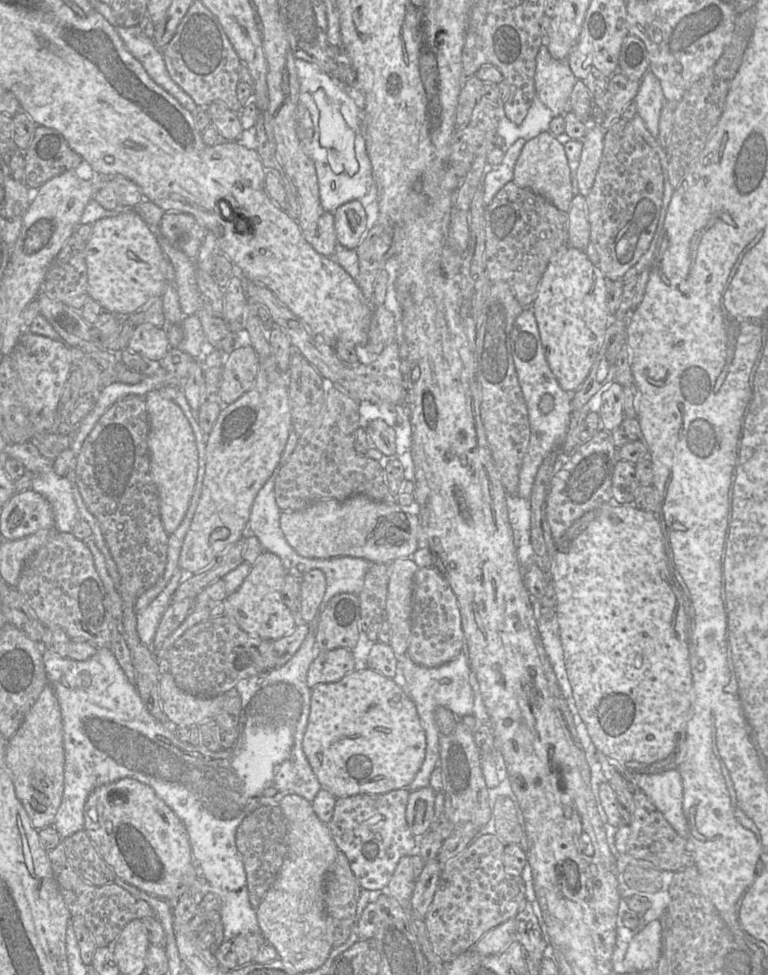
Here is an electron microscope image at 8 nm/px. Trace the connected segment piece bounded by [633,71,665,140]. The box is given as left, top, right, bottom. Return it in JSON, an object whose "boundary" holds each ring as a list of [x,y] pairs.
{"boundary":[[[648,71],[640,80],[639,90],[633,100],[637,114],[643,119],[651,135],[658,140],[659,120],[665,102],[659,79]]]}

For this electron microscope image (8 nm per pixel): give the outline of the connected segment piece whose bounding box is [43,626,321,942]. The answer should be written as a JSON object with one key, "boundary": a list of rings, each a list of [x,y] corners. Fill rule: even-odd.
{"boundary":[[[310,626],[297,652],[283,666],[239,681],[235,687],[241,697],[237,742],[232,749],[213,752],[203,745],[193,746],[189,742],[181,742],[174,734],[174,723],[169,720],[161,722],[150,714],[136,686],[129,682],[110,647],[98,648],[96,654],[84,661],[62,658],[43,649],[48,684],[52,686],[61,709],[65,750],[64,791],[53,827],[62,839],[84,830],[85,803],[89,794],[99,786],[122,778],[133,778],[150,786],[184,824],[201,878],[208,889],[215,891],[221,899],[219,914],[224,942],[240,934],[260,932],[256,910],[249,902],[243,862],[236,847],[236,830],[247,815],[261,806],[279,805],[288,794],[297,794],[312,802],[321,789],[302,745],[312,691],[307,685],[307,673],[317,653],[316,630]],[[268,787],[275,787],[277,793],[273,796],[264,795]]]}

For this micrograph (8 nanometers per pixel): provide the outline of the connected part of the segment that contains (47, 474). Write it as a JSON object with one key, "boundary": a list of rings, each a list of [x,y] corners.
{"boundary":[[[33,442],[12,443],[3,451],[4,455],[20,460],[25,469],[33,473],[32,489],[43,495],[51,504],[54,515],[54,529],[71,533],[80,518],[72,486],[67,477],[59,476],[54,468],[54,460],[44,457]]]}

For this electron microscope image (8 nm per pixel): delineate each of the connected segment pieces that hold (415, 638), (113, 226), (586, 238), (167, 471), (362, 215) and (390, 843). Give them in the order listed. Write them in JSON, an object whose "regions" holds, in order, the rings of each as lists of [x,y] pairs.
{"regions":[[[[433,567],[418,568],[414,575],[412,625],[407,655],[426,668],[442,666],[465,649],[459,604],[448,581]]],[[[133,210],[97,220],[85,248],[89,296],[114,315],[131,315],[161,298],[167,286],[160,271],[164,254],[147,224]]],[[[574,194],[568,218],[568,244],[574,248],[585,251],[590,243],[590,225],[586,211],[586,197]]],[[[158,390],[144,396],[150,430],[148,448],[151,474],[159,494],[160,517],[170,535],[181,524],[191,501],[198,473],[198,449],[192,427],[182,409],[172,400],[163,398]]],[[[351,200],[339,206],[333,214],[337,242],[355,250],[366,231],[367,216],[363,205],[359,200]]],[[[405,788],[382,794],[356,794],[336,798],[333,816],[327,823],[338,849],[342,851],[361,888],[384,889],[402,856],[415,846],[414,834],[406,821],[410,791]]]]}

